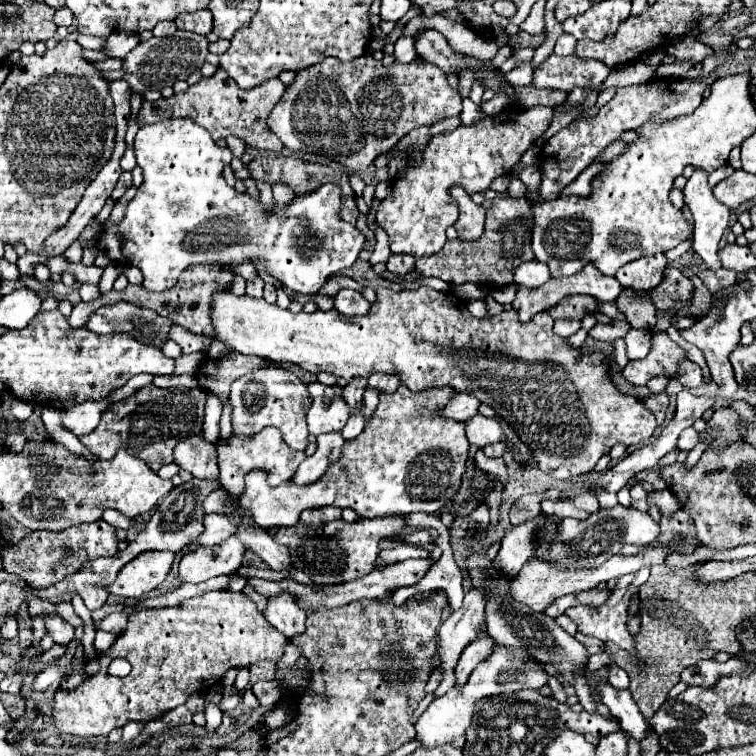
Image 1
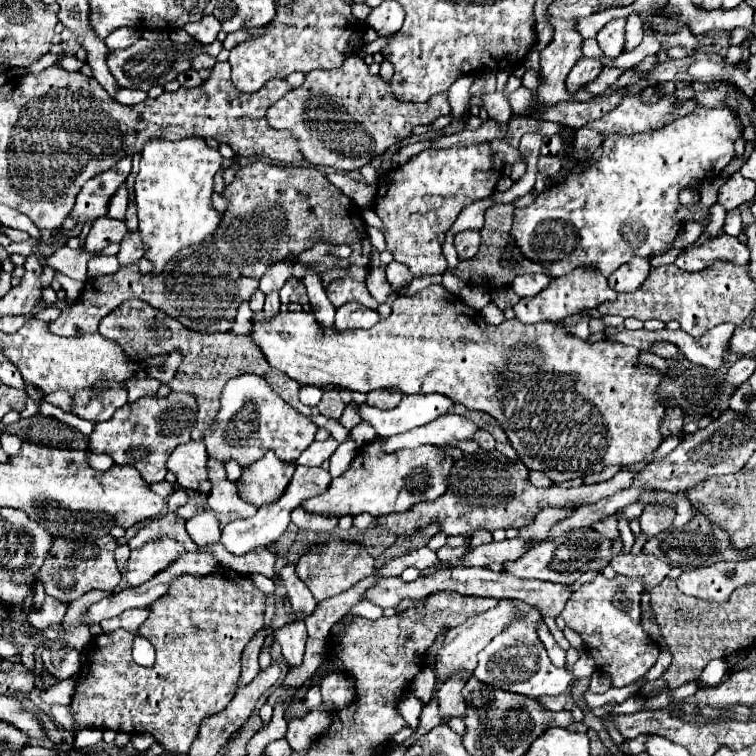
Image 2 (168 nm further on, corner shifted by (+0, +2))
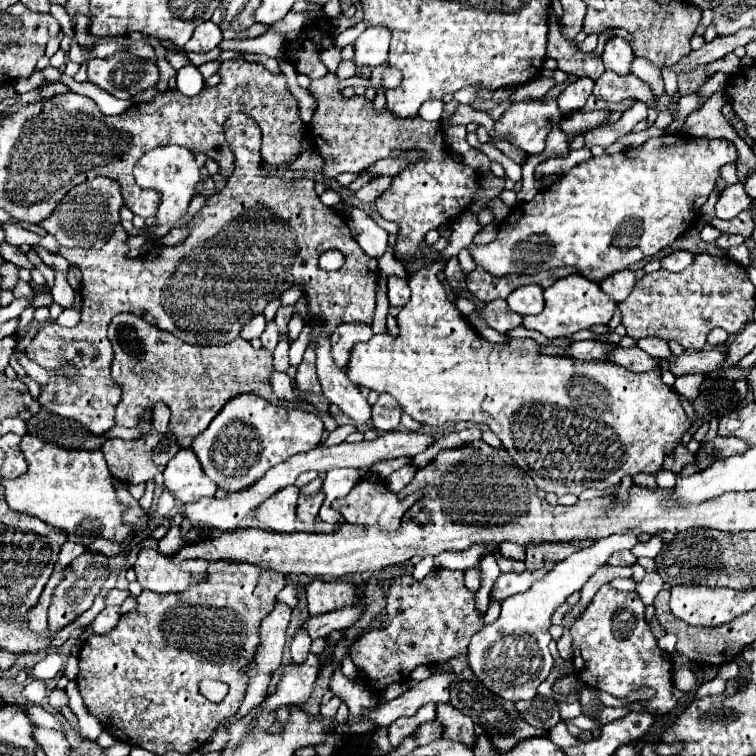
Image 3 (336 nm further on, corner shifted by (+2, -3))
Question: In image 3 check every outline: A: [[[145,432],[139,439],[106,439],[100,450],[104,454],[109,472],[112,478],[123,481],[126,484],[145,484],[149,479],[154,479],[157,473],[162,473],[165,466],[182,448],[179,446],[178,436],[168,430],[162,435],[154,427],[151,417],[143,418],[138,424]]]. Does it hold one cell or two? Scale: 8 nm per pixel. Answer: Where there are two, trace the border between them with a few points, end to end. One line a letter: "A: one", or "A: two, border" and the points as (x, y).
A: one

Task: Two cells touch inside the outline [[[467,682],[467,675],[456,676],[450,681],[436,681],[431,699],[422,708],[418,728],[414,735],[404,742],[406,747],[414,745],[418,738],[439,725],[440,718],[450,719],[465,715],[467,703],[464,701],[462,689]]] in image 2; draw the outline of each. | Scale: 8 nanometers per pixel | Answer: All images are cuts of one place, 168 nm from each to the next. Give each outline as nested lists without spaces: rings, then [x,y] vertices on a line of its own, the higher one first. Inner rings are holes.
[[[467,675],[456,676],[450,681],[444,681],[443,686],[437,691],[440,717],[450,719],[462,717],[466,713],[467,703],[462,693],[463,687],[468,682]]]
[[[437,680],[434,684],[434,692],[432,697],[429,699],[427,704],[424,704],[422,708],[422,714],[420,716],[418,728],[416,729],[414,735],[404,742],[406,747],[414,745],[418,738],[423,737],[424,734],[427,734],[427,732],[430,732],[433,728],[440,724],[440,709],[436,693],[438,690],[440,690],[440,686],[443,686],[443,684],[444,681],[442,680]]]

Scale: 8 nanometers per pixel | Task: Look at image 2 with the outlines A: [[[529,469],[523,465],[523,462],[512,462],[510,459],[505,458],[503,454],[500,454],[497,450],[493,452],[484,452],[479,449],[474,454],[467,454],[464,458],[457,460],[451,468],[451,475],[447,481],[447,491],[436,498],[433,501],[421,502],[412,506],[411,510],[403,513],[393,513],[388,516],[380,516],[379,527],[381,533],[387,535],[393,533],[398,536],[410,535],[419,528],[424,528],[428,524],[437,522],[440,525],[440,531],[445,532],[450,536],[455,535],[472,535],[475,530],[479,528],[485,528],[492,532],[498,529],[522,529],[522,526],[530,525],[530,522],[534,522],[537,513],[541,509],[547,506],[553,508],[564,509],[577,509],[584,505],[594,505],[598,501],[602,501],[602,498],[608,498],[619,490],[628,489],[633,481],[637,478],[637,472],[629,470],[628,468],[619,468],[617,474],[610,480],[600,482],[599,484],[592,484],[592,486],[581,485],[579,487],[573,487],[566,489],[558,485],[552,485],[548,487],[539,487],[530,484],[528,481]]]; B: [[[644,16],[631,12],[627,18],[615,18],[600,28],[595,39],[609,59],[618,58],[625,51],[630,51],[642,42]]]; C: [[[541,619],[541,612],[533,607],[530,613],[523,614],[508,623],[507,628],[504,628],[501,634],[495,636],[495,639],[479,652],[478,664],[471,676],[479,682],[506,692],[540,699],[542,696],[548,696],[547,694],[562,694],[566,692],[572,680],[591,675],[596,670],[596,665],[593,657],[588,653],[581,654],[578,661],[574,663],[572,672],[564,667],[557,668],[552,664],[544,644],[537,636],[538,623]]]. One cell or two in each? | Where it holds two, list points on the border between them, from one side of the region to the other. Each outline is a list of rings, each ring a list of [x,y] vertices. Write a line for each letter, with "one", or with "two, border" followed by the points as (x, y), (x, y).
A: one
B: two, border (626, 19), (624, 35), (625, 50)
C: one

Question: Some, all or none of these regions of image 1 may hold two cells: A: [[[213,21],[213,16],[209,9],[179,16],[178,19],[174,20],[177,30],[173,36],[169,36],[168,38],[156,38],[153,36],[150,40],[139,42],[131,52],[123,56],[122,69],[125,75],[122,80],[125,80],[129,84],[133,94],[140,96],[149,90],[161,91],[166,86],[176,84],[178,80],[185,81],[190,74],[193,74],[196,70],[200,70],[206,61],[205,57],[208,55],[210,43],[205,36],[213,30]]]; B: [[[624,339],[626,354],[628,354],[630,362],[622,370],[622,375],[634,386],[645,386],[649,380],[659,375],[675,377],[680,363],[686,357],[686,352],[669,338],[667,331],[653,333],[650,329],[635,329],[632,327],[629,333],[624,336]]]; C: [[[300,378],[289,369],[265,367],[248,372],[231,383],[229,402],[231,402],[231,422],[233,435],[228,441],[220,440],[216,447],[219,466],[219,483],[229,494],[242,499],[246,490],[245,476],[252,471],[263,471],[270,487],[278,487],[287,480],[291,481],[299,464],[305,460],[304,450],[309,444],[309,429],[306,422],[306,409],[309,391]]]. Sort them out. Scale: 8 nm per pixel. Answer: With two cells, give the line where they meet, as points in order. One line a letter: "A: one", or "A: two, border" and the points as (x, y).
A: two, border (177, 29), (192, 31), (204, 36)
B: two, border (652, 332), (651, 347), (648, 353), (641, 358), (630, 361)
C: two, border (233, 435), (250, 438), (265, 427), (274, 426), (289, 446), (303, 452)

